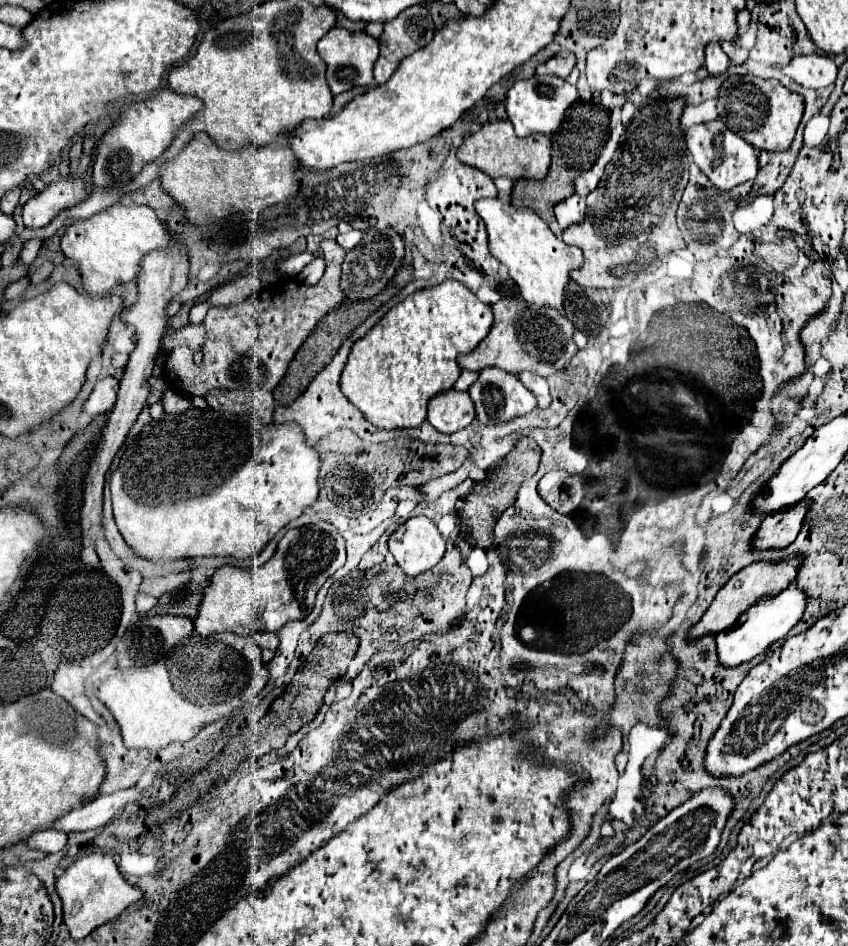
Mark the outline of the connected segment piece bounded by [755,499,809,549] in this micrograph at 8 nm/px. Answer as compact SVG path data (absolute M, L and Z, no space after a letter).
M803 499L795 503L795 507L787 507L787 511L767 515L755 535L755 549L783 549L791 545L803 525L807 511L809 505Z

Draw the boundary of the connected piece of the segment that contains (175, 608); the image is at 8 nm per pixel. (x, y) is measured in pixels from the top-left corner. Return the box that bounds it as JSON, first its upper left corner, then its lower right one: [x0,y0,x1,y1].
[147,583,203,619]

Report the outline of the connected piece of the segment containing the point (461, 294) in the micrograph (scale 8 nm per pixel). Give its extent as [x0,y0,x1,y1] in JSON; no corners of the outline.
[341,279,491,429]

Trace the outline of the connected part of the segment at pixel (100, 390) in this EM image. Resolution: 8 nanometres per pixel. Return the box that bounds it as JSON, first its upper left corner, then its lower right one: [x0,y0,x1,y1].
[83,377,119,415]

